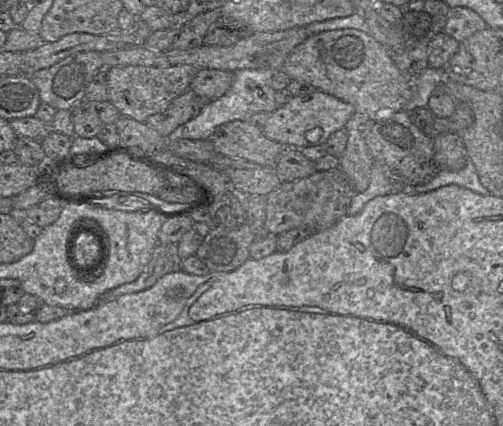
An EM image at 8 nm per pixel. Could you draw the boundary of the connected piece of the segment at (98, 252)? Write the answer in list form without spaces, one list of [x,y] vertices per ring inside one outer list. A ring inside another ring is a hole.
[[[95,229],[79,230],[73,235],[74,265],[88,272],[97,268],[103,261],[104,237]]]

